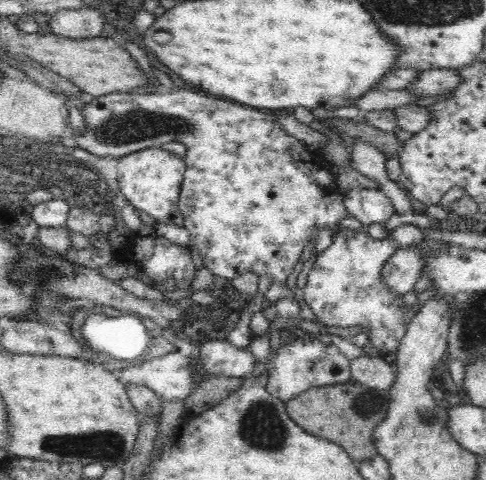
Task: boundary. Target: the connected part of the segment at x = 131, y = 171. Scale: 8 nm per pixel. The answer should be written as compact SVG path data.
M160 147L145 148L119 158L116 172L120 196L134 207L150 215L159 224L184 227L184 216L179 210L179 198L189 161Z

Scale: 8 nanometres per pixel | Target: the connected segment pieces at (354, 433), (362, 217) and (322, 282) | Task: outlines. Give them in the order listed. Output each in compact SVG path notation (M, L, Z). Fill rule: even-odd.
M356 381L337 385L310 387L285 403L288 414L304 430L314 436L339 444L356 464L375 458L377 452L376 429L388 418L389 389L375 389Z
M352 188L343 196L343 206L347 215L358 219L366 227L370 224L384 224L395 212L392 198L382 190L372 188Z
M340 228L333 236L333 242L331 246L328 246L326 250L322 253L318 254L313 267L308 272L307 282L301 293L305 297L305 301L308 306L318 317L318 320L324 323L327 326L336 326L336 328L364 328L366 332L368 332L368 341L370 341L370 346L374 346L376 350L380 350L380 352L384 352L384 354L390 354L390 352L394 352L397 354L398 349L400 348L402 339L405 337L408 328L408 318L406 318L406 314L408 314L409 309L406 308L406 304L404 304L404 298L402 297L404 294L398 294L387 282L385 282L385 273L384 268L386 263L395 256L398 250L402 250L402 245L398 243L398 240L394 239L394 235L388 232L386 238L382 238L382 240L376 240L376 238L372 238L370 233L368 233L367 228L364 228L362 231L350 230L347 228Z

